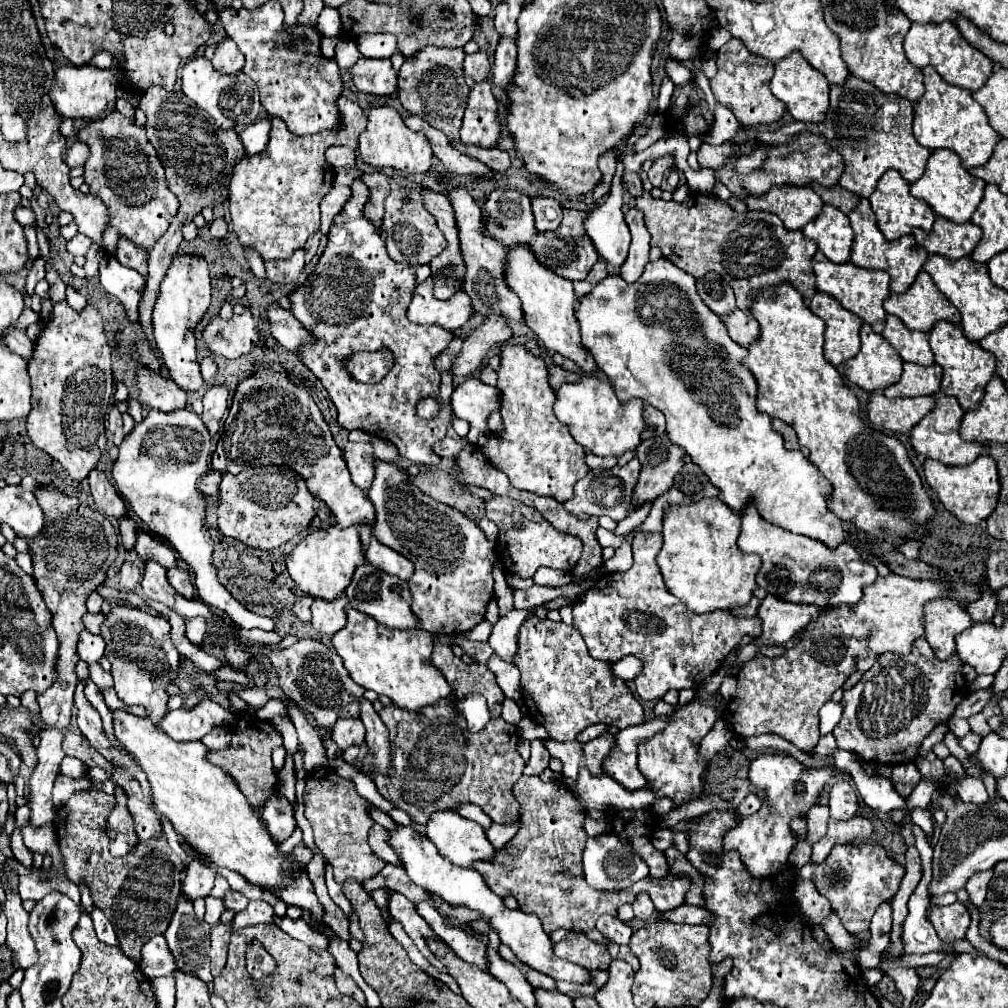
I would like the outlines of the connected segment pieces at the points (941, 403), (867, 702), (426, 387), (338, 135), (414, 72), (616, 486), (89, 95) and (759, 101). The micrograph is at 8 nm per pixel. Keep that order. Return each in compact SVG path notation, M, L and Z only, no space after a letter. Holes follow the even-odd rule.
M944 394L936 396L934 410L930 414L926 414L910 432L912 450L920 456L938 460L946 466L966 466L966 464L970 464L972 460L978 458L978 454L982 454L982 444L978 444L978 442L970 444L970 442L964 442L960 438L960 434L958 434L960 420L962 420L962 408L958 406L958 400L944 396Z
M920 636L914 642L912 652L906 658L900 654L894 654L894 652L886 652L886 654L878 656L876 664L868 672L862 674L860 682L854 688L844 692L842 720L838 722L838 726L834 728L832 734L836 738L838 748L852 752L866 762L888 764L888 766L896 766L902 762L914 762L922 740L936 728L936 724L942 718L952 716L958 702L966 696L966 692L968 692L966 688L968 688L968 684L962 678L962 662L958 660L958 656L954 654L948 660L938 660L934 656L934 652L930 650L926 638Z
M360 176L354 178L350 190L352 196L334 218L328 244L314 272L302 286L288 294L290 312L314 336L312 344L298 348L298 356L326 388L338 410L338 424L342 428L360 428L392 442L400 456L410 462L434 466L442 458L432 452L432 446L446 436L452 410L450 404L442 404L436 418L424 420L416 414L416 404L424 398L438 396L440 372L434 368L434 360L450 344L454 334L438 326L418 326L406 318L416 276L388 256L376 226L364 218L370 192ZM352 260L356 260L356 268L352 268ZM380 348L388 348L394 354L392 370L376 384L356 382L346 372L344 360L358 350L374 352Z
M338 100L340 116L342 116L342 128L330 130L330 132L318 132L312 136L294 136L286 130L286 124L280 118L270 118L270 140L262 154L258 156L246 156L238 166L234 166L232 178L230 178L230 216L234 232L238 234L240 242L244 246L254 246L264 260L280 260L288 258L296 248L302 248L308 236L320 230L320 200L332 186L332 170L330 164L324 158L324 150L332 145L347 145L352 149L358 148L360 132L366 128L366 114L362 108L348 100Z
M428 46L424 50L420 50L416 56L408 58L398 72L398 98L404 106L404 110L424 118L432 128L442 130L452 148L462 150L462 154L466 154L470 158L476 158L478 162L486 164L490 170L504 172L506 168L510 168L508 152L502 152L502 150L496 150L496 148L482 150L478 146L460 144L458 130L460 130L460 124L462 124L462 116L464 116L464 110L466 110L468 92L470 92L470 88L464 82L462 62L464 62L462 48L434 48L434 46Z
M632 458L626 466L614 466L610 470L590 470L580 482L574 486L574 496L564 502L566 510L574 516L586 512L592 516L610 516L612 520L622 520L628 516L628 504L630 504L630 494L634 488L634 482L638 482L640 474L640 462L638 458Z
M92 64L84 66L60 66L54 72L54 82L50 86L50 100L56 112L64 118L72 120L96 120L106 112L110 102L116 102L116 86L118 80L114 78L112 70L100 70Z
M732 38L728 44L724 44L718 52L716 52L718 60L718 74L710 80L710 88L716 96L716 100L720 104L724 104L728 110L732 110L732 114L736 116L736 120L746 126L768 126L772 122L778 122L782 118L782 114L786 112L784 102L780 102L778 98L774 98L774 94L770 92L770 78L774 74L774 64L770 60L764 60L756 54L752 54L750 50L746 50L746 46L742 42L738 42L736 38Z

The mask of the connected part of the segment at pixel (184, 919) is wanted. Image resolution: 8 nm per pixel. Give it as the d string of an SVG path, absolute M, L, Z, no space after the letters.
M182 896L164 938L174 956L178 972L192 974L202 982L212 982L208 958L210 924L196 918L192 902L186 902Z

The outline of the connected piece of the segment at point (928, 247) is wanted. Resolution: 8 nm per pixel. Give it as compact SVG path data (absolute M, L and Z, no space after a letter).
M936 218L932 232L926 234L922 242L922 248L928 254L940 254L948 260L958 260L972 254L972 250L980 242L980 236L982 230L970 222L954 224L946 222L944 218Z

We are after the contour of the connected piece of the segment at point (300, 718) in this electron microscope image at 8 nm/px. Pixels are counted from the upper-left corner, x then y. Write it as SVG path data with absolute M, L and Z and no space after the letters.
M294 704L286 706L286 712L290 716L290 720L294 722L294 726L298 728L298 738L300 738L300 748L302 748L302 760L304 760L304 770L312 772L316 768L324 768L328 766L328 758L326 758L326 748L322 744L320 732L306 720L306 716L302 714L302 710Z

